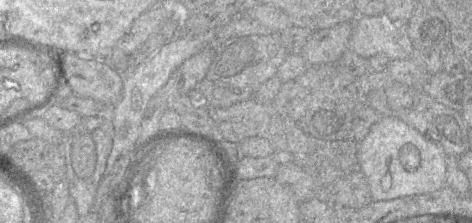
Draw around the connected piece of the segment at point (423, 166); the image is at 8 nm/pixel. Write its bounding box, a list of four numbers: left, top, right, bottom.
[358,116,446,201]

